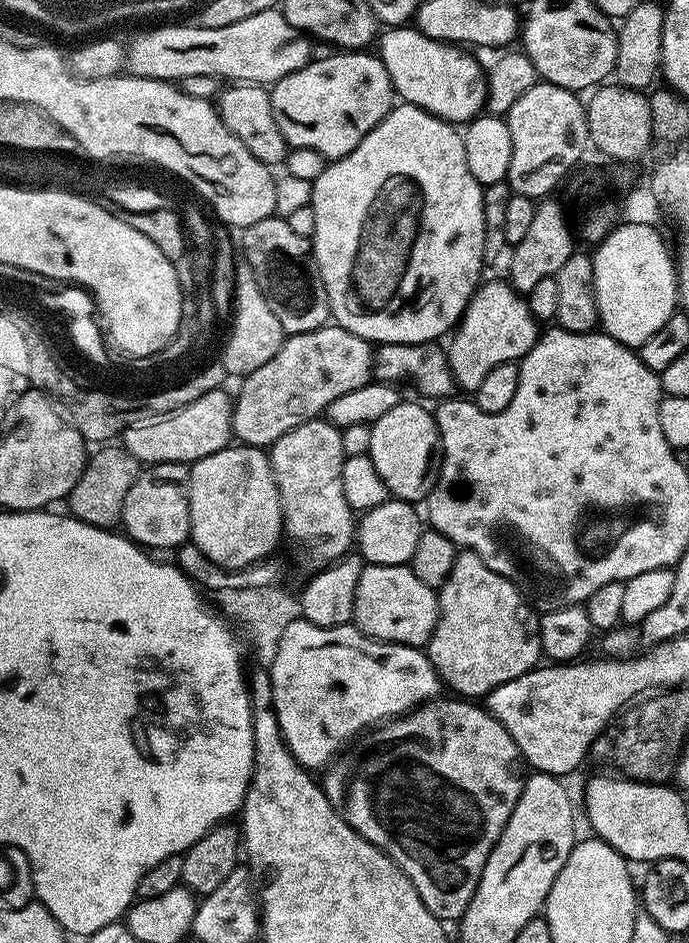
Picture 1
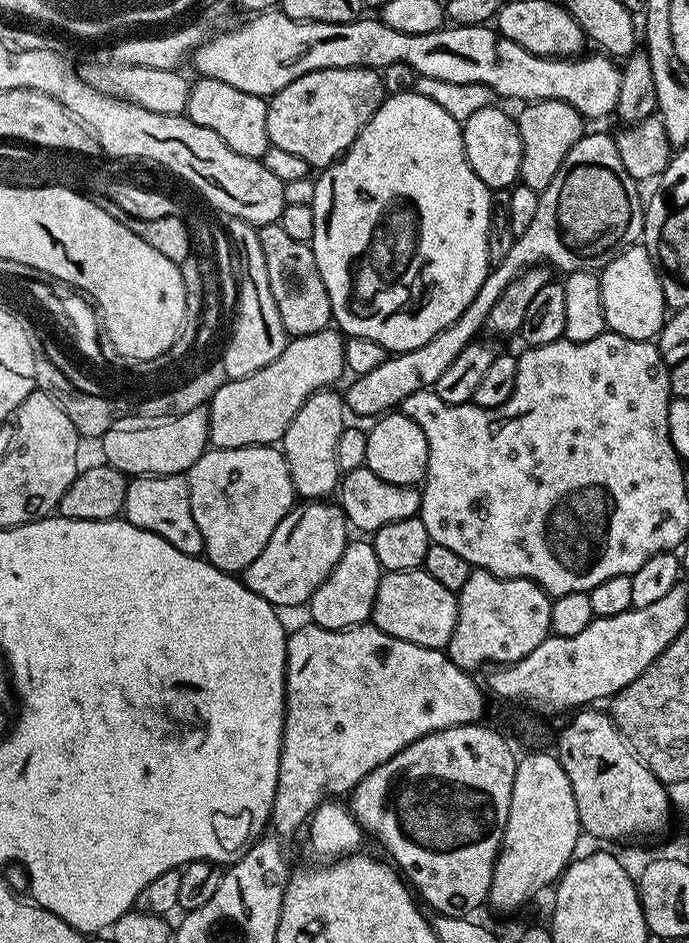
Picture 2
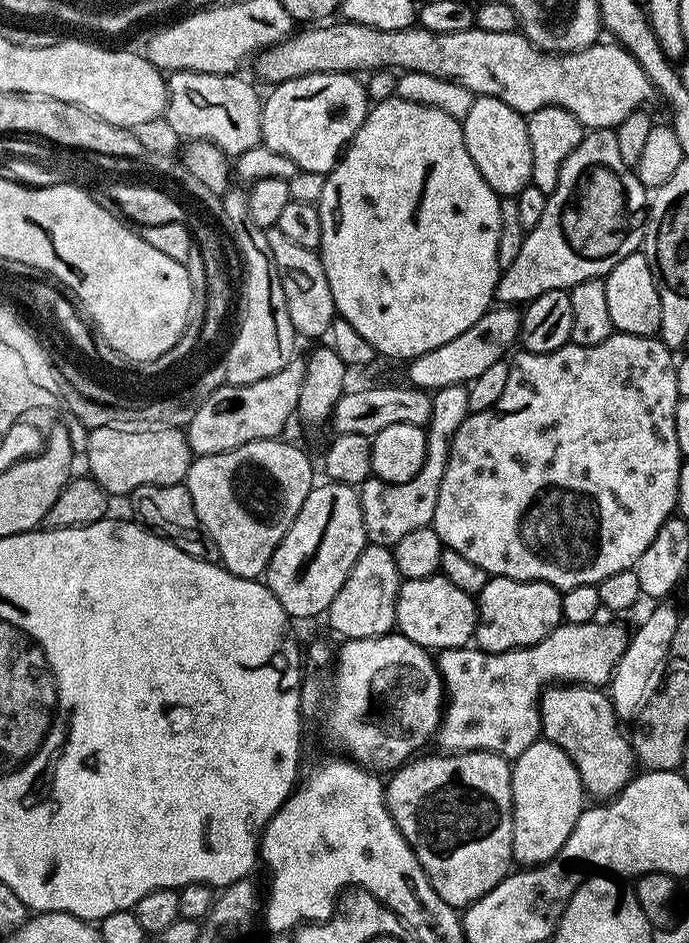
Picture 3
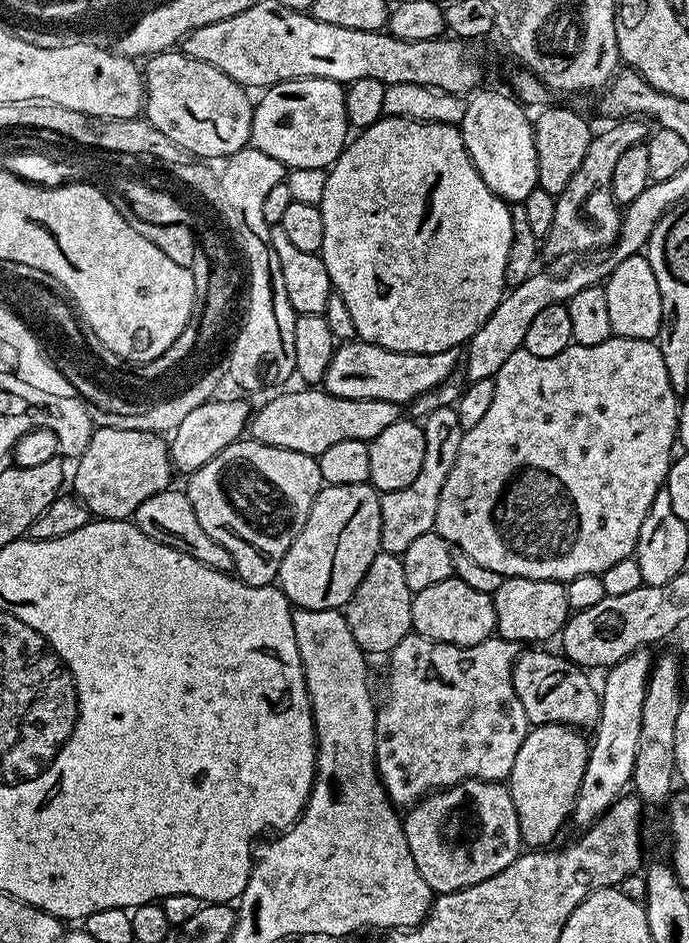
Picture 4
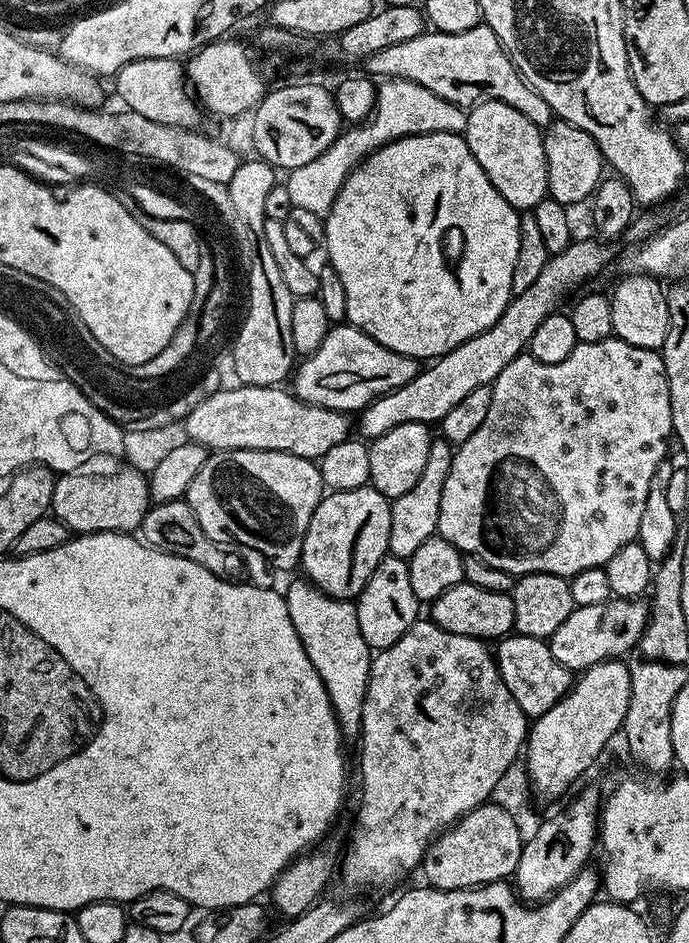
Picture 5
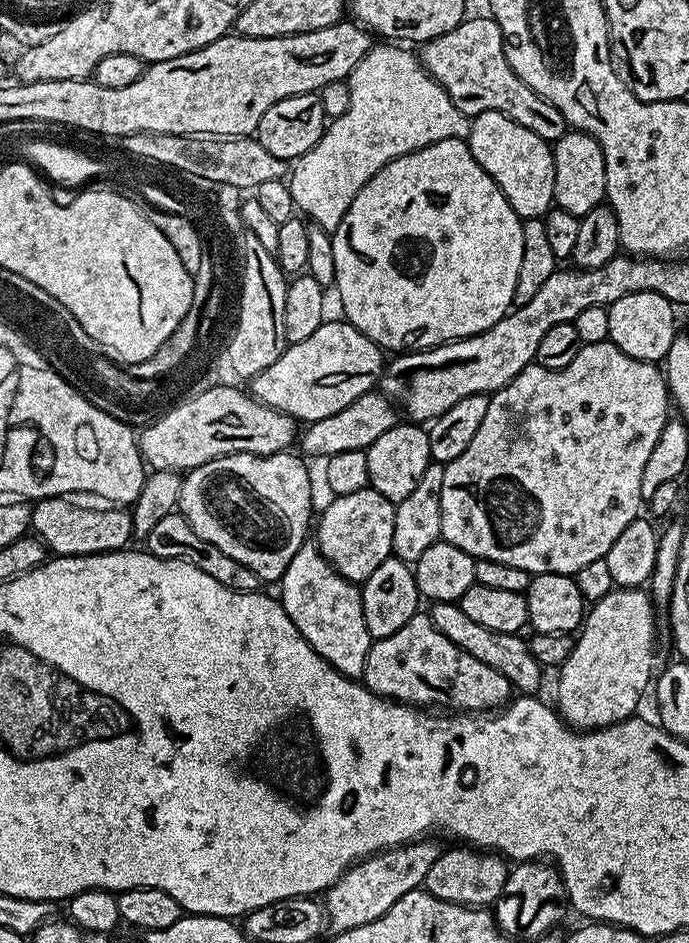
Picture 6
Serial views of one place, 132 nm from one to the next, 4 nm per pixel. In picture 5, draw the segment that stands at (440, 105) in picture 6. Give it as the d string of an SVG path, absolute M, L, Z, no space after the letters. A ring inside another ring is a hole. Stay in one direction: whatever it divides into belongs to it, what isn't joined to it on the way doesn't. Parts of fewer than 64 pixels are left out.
M384 80L376 90L376 108L363 124L345 127L336 141L322 154L318 154L318 158L314 158L314 162L306 162L306 166L298 166L287 173L290 202L293 208L310 210L313 214L325 217L338 190L349 174L364 161L365 156L403 136L427 132L463 133L467 121L468 112L465 109L454 102L446 102L446 98L438 98L438 94L430 94L426 86L405 80Z

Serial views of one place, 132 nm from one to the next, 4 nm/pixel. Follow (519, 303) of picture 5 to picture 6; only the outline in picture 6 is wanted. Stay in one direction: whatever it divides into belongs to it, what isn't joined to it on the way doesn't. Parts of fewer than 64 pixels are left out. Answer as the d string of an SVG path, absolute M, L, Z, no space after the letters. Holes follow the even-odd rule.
M379 390L362 394L362 398L354 398L346 410L338 410L338 414L330 414L330 418L318 418L307 425L308 428L299 433L298 448L305 457L320 456L327 458L334 454L343 454L346 450L367 450L386 430L398 423L398 412L391 400Z

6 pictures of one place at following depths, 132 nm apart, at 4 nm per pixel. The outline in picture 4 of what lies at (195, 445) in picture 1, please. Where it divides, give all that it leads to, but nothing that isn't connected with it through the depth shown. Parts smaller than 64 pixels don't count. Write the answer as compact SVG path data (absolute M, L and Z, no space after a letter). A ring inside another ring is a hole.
M97 427L93 431L86 450L75 461L76 473L71 473L70 488L77 500L88 507L93 517L101 520L127 520L135 517L138 506L154 494L164 492L173 483L174 469L169 445L163 435L142 430L118 430L117 428Z

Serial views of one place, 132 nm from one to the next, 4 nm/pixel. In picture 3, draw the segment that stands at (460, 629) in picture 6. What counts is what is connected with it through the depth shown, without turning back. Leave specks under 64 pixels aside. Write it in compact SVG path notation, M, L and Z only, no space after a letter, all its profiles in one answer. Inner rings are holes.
M562 684L545 687L540 693L540 731L543 739L557 744L566 753L578 770L578 778L585 793L589 797L596 796L592 798L600 802L610 800L620 793L632 781L638 768L629 737L620 733L620 727L622 724L612 706L611 696L600 688L590 688L587 684Z

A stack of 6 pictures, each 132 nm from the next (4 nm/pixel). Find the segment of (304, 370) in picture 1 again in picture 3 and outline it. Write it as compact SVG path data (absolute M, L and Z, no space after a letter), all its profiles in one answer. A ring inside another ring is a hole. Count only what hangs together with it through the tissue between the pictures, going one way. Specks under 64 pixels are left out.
M294 358L285 368L278 370L278 374L270 374L270 378L249 384L225 383L223 388L211 392L206 402L198 406L186 429L193 457L234 450L255 440L277 439L283 433L280 431L287 426L288 419L297 415L303 377L304 360Z

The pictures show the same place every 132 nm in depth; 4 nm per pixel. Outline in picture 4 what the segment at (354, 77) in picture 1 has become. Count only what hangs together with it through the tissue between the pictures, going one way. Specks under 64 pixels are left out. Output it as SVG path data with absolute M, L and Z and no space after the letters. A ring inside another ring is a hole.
M326 78L283 80L280 84L273 84L261 95L264 97L260 101L258 99L255 101L252 109L251 147L262 150L262 154L270 154L270 158L278 158L278 162L282 162L288 170L294 168L327 169L335 164L350 140L344 90L345 85Z

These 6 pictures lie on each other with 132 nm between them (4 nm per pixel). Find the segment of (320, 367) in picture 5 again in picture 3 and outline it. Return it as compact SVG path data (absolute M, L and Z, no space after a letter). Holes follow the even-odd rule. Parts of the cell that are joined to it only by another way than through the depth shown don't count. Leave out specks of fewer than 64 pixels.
M512 306L489 308L482 314L482 318L478 318L478 322L474 322L474 326L470 326L470 330L446 342L446 346L438 346L438 350L430 350L415 357L408 368L407 383L413 388L425 390L471 384L474 378L478 378L478 374L483 374L492 363L505 359L513 351L520 334L520 318L521 313Z

